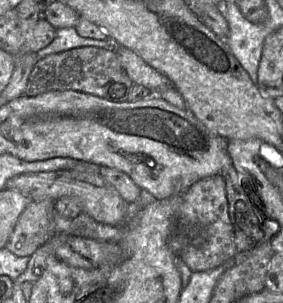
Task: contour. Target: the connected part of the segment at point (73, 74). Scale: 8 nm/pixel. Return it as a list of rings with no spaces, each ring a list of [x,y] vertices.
[[[79,47],[38,60],[28,78],[24,95],[34,97],[50,91],[77,91],[121,103],[127,101],[132,85],[115,51]]]

